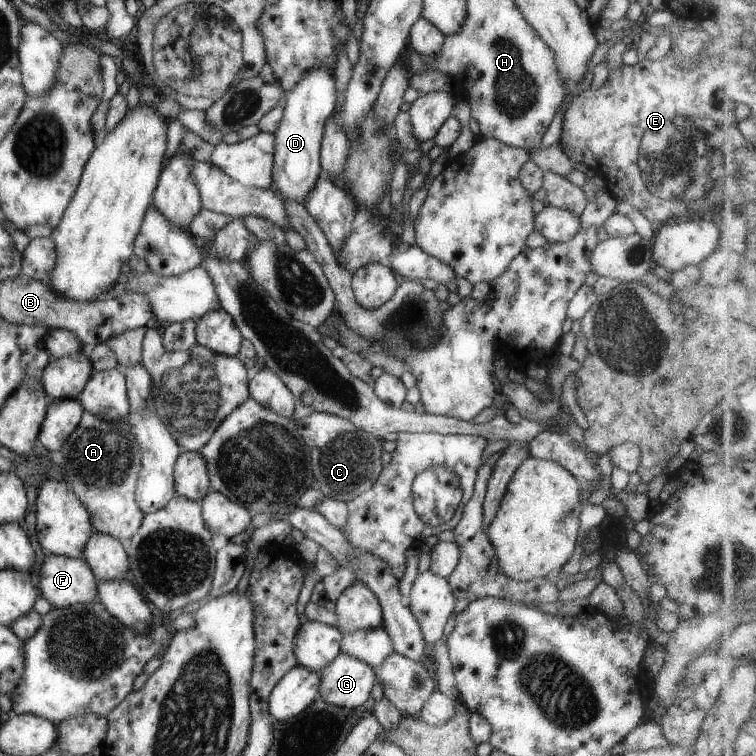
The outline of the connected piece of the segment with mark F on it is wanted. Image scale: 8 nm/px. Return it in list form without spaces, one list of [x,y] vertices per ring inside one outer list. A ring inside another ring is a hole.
[[[47,554],[40,568],[42,599],[53,607],[64,609],[76,603],[87,603],[97,600],[98,579],[84,559],[62,555]]]

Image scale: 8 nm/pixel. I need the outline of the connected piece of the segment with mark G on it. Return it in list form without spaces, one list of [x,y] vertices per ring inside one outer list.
[[[340,652],[319,673],[319,693],[328,704],[356,708],[370,698],[374,685],[373,666]]]

